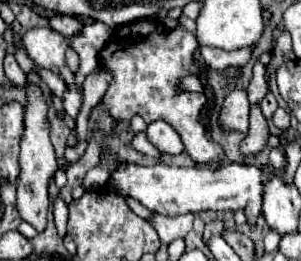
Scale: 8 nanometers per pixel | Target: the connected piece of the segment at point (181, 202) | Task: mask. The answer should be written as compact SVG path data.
M120 163L120 169L112 173L112 181L118 193L126 193L138 199L144 207L158 215L176 217L184 213L198 213L204 209L212 211L236 211L244 209L248 223L254 225L262 209L262 189L270 175L262 173L258 167L246 167L242 163L222 163L216 169L186 169L174 165L154 165L140 167L130 163Z

